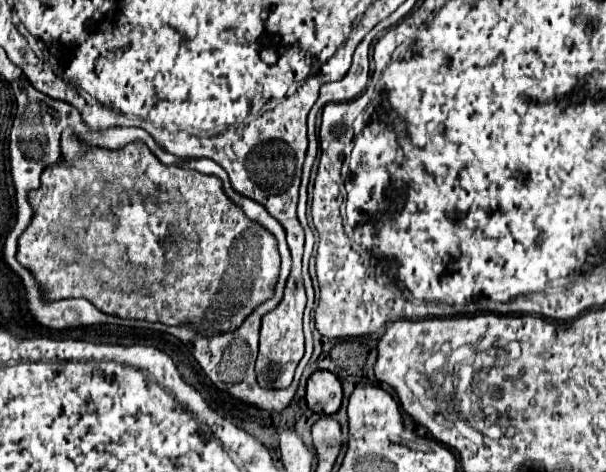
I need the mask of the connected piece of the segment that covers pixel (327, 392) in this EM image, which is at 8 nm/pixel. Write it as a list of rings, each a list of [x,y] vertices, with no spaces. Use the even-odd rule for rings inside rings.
[[[315,371],[307,381],[307,407],[319,415],[333,415],[341,407],[341,383],[329,371]]]

